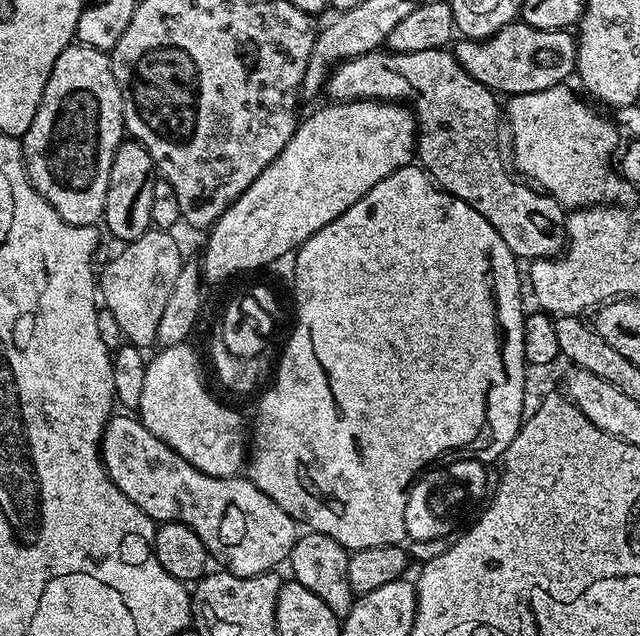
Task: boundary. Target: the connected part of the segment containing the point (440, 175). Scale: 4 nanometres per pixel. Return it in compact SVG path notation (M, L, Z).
M439 48L438 50L418 50L418 54L402 54L401 52L393 52L390 50L377 50L368 52L366 55L359 56L352 60L341 61L328 75L326 96L328 96L327 99L329 101L339 103L344 103L348 100L385 99L393 102L401 102L412 107L413 115L417 121L416 156L421 167L435 180L437 186L443 188L445 192L449 192L454 198L462 198L462 202L474 206L474 210L478 210L478 214L482 214L482 218L486 218L486 222L490 222L490 226L494 230L498 230L501 244L506 245L513 256L517 258L528 256L527 258L531 258L532 260L547 260L560 255L560 253L564 251L566 247L565 209L560 207L559 202L557 202L553 196L537 190L531 183L517 178L511 171L508 173L507 170L504 169L504 156L500 153L499 140L500 128L502 132L502 104L496 101L499 100L497 93L486 86L482 86L482 82L470 78L470 74L466 74L466 70L462 70L462 66L457 62L455 55L453 55L451 51Z

